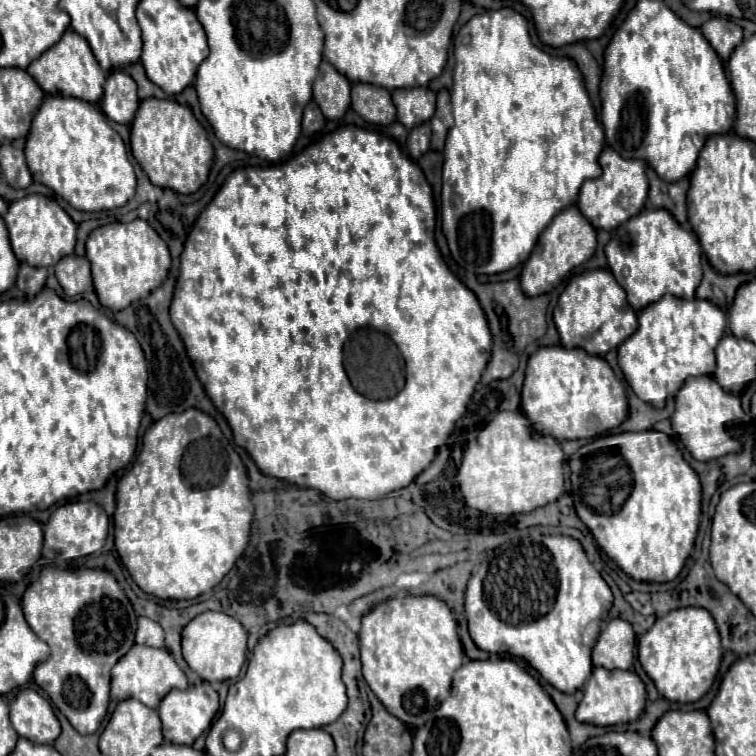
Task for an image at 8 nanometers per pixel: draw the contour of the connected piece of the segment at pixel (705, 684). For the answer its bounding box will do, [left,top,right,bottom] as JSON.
[638,607,722,703]

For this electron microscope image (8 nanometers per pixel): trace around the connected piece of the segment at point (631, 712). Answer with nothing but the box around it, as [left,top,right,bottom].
[576,667,646,725]

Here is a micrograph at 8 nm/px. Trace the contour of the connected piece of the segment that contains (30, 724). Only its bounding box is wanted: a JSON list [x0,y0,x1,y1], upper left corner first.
[10,689,60,743]

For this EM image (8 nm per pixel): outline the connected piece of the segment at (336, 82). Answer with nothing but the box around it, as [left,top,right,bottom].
[314,59,350,119]

